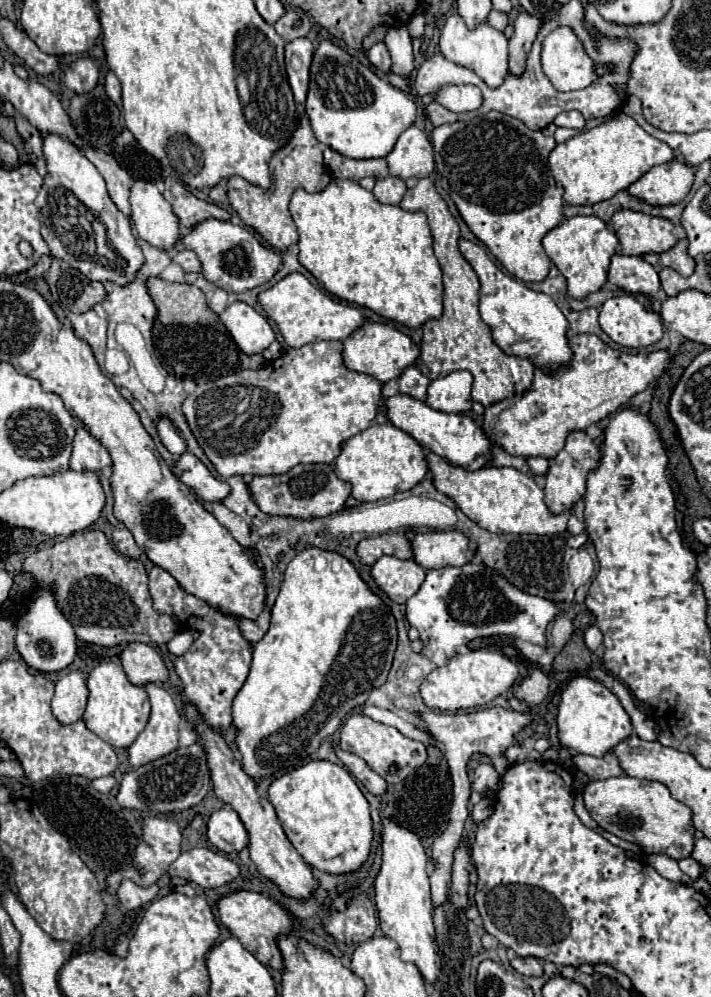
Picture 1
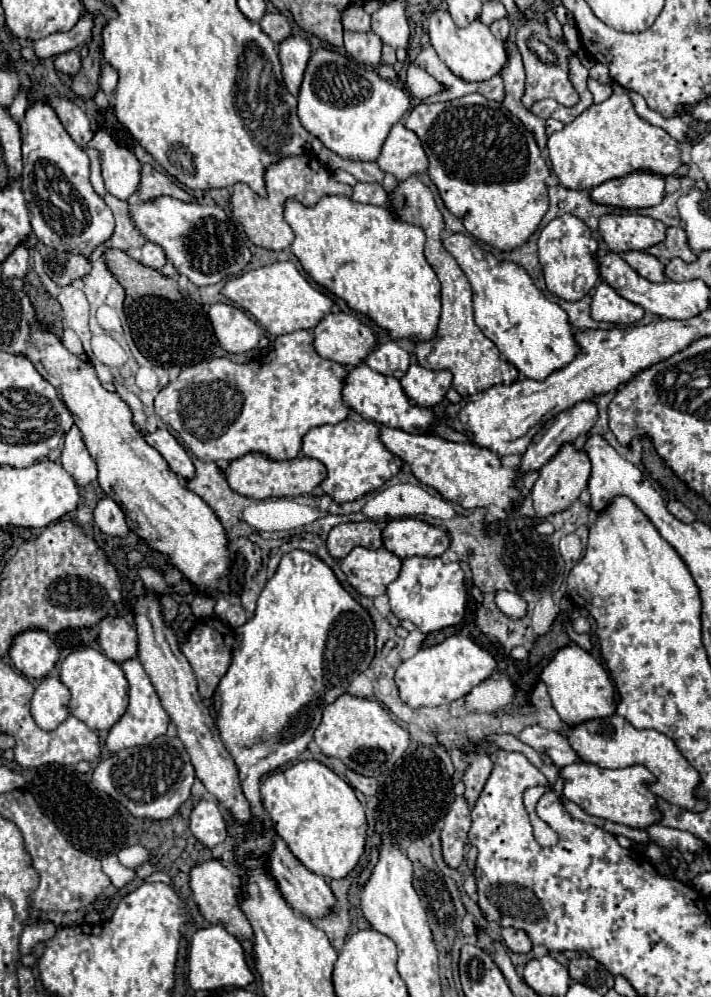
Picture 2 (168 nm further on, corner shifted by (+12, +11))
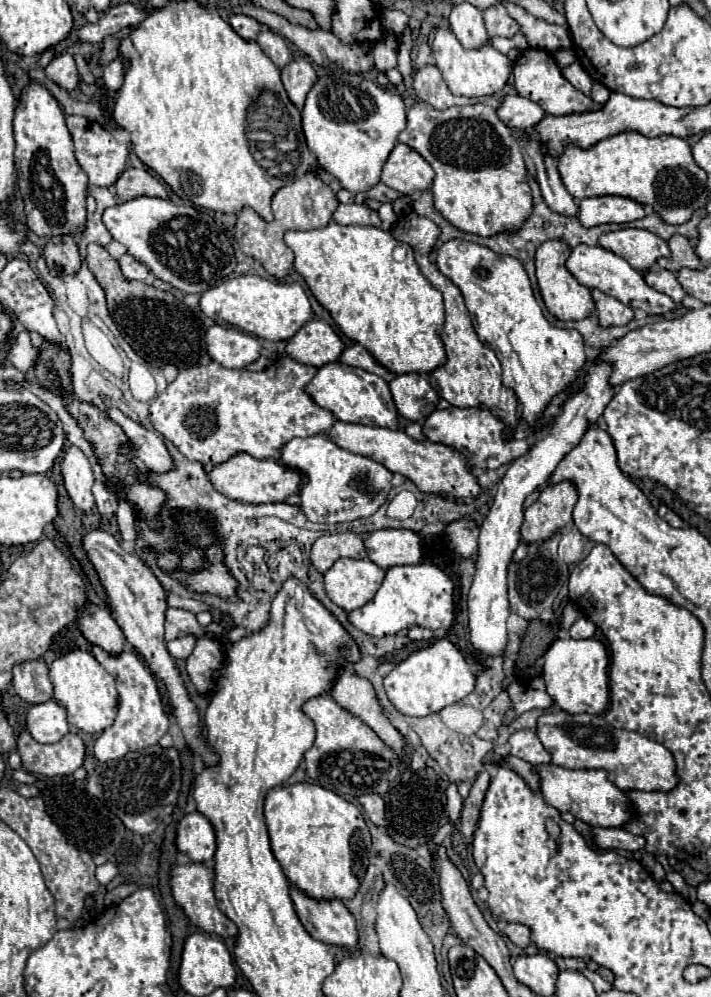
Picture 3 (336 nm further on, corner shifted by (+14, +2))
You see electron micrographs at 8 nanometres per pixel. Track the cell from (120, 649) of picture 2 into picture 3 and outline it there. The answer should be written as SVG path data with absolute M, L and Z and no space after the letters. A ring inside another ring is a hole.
M87 602L79 616L79 628L93 646L103 648L107 654L119 656L123 652L125 636L109 610Z

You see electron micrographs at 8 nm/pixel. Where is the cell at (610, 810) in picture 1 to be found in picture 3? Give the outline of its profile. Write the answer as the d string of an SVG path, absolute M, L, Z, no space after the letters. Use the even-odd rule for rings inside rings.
M555 764L535 766L541 776L541 792L545 802L559 812L571 812L575 818L587 822L589 826L601 828L621 828L633 820L633 808L623 790L619 790L605 770L569 770Z

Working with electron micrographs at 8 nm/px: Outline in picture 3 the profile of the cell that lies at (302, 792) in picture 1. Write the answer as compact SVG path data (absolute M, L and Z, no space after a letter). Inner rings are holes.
M311 782L275 786L265 798L265 822L271 850L285 876L319 900L353 898L369 864L371 834L357 806L329 788ZM353 836L353 848L351 848Z

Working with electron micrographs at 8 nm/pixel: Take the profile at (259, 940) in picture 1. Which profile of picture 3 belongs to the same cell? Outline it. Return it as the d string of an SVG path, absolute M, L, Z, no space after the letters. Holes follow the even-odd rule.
M193 862L187 866L175 866L171 872L171 890L177 900L177 904L185 910L187 918L199 926L207 934L215 934L219 938L235 938L239 934L237 926L219 910L215 894L213 894L213 884L215 884L215 872L207 868L201 862Z

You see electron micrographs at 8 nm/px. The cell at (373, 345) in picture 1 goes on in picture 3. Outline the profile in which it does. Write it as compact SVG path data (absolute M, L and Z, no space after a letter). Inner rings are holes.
M313 318L289 340L287 354L301 364L321 368L325 364L339 362L345 348L345 342L325 320Z

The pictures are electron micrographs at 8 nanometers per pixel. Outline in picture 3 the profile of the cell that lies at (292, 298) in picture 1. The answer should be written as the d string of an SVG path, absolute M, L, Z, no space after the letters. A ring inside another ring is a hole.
M239 276L219 284L217 288L207 290L201 296L201 310L209 318L217 322L225 322L229 326L241 328L249 334L257 334L263 340L289 340L295 336L299 328L303 328L309 320L313 320L313 310L309 298L301 284L267 280L261 276Z

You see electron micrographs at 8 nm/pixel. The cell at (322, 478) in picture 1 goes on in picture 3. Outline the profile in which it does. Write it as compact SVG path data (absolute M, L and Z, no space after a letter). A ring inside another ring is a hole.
M239 452L225 464L217 464L213 468L213 472L209 474L209 480L223 496L237 500L237 502L245 502L245 504L285 502L285 498L299 494L299 490L303 486L303 476L295 468L283 466L277 460L259 460L245 452Z

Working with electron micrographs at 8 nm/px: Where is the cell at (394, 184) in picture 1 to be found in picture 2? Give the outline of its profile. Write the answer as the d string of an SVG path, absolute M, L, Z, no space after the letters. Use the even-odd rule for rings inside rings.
M357 183L353 187L351 199L355 199L357 203L383 207L387 203L387 193L385 193L383 185L379 185L379 183Z

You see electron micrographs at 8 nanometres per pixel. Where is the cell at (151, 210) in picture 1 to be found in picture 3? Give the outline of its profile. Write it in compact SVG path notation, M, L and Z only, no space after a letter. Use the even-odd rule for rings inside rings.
M67 116L67 128L69 128L69 132L73 136L73 142L75 142L77 162L81 164L83 172L89 176L89 184L99 186L99 188L113 186L129 164L129 148L119 144L111 136L111 132L107 132L97 122L93 122L85 116Z

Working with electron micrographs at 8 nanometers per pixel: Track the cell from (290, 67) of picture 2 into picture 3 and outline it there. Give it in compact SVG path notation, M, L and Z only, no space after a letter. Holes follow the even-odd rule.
M295 56L287 66L281 68L281 80L285 84L289 100L301 110L309 88L317 80L317 72L305 56Z

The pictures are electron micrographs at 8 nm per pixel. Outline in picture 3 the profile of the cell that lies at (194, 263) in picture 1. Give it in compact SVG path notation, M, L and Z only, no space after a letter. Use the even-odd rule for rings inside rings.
M129 254L121 256L119 264L121 264L121 272L123 272L125 278L129 278L129 280L145 280L145 278L151 274L151 270L149 270L143 262L135 260L135 258L129 256Z

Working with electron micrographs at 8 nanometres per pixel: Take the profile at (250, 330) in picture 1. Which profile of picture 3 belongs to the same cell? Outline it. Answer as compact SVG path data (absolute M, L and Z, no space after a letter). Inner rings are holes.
M213 324L207 330L207 352L225 368L245 368L259 358L261 344L255 336L233 326Z

